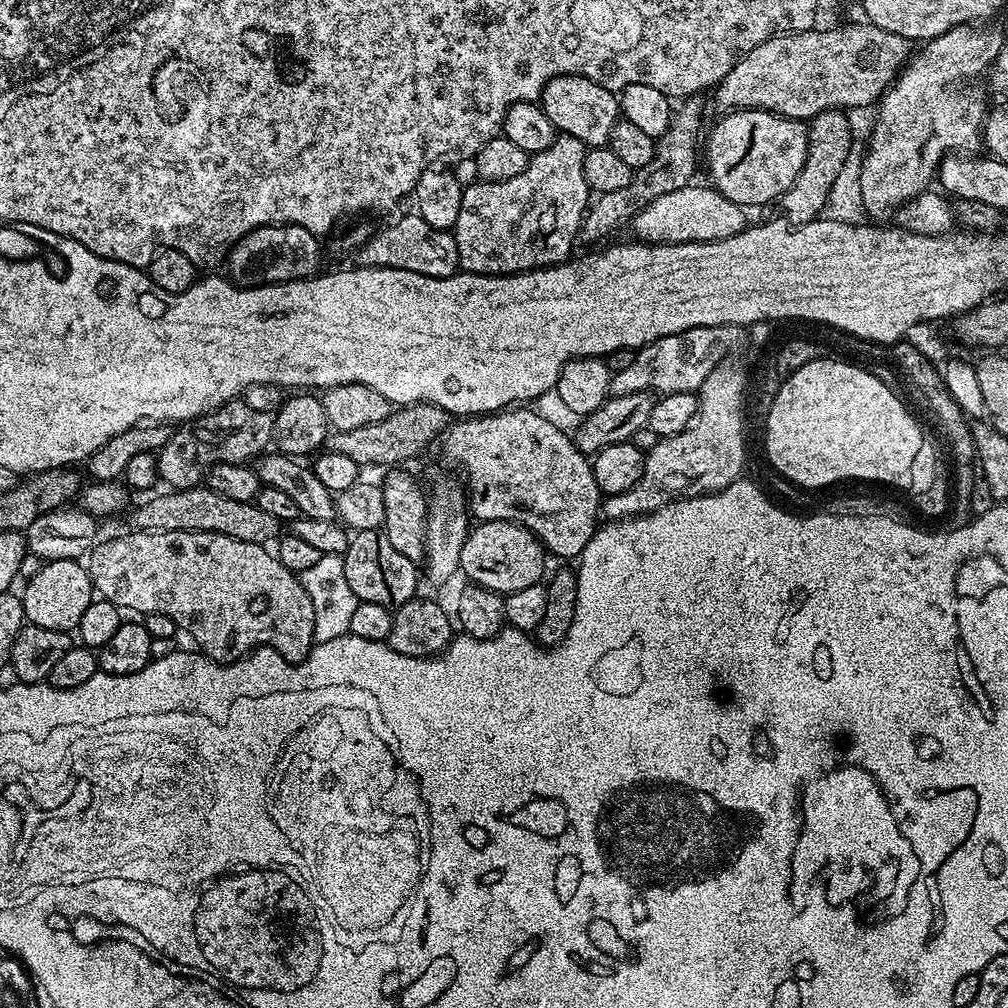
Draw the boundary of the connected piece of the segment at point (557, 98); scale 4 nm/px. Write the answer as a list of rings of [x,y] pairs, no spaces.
[[[555,76],[546,82],[538,101],[546,118],[556,127],[557,133],[573,136],[581,140],[589,149],[602,148],[608,143],[610,130],[614,130],[617,120],[621,119],[620,102],[617,93],[590,82],[581,76]]]

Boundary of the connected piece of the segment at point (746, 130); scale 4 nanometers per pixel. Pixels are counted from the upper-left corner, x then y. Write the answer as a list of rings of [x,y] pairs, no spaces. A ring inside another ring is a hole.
[[[732,110],[712,128],[708,136],[708,176],[711,187],[717,188],[730,202],[741,206],[748,204],[768,204],[779,201],[780,195],[798,178],[802,162],[806,162],[808,153],[808,129],[805,121],[791,120],[785,116],[776,116],[773,112],[754,112],[751,110]]]

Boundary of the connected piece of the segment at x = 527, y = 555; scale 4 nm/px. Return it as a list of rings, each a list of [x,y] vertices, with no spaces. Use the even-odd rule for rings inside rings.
[[[486,520],[469,531],[460,555],[460,572],[468,575],[473,585],[507,594],[534,586],[545,579],[544,556],[544,545],[530,530],[514,522]]]

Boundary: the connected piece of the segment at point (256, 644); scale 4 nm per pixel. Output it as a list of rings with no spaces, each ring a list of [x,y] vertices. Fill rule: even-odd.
[[[131,530],[125,536],[116,536],[113,540],[101,539],[93,547],[90,555],[86,560],[88,577],[92,579],[93,589],[103,599],[108,600],[111,604],[116,605],[121,610],[133,608],[139,614],[150,612],[161,612],[170,618],[174,618],[177,629],[189,632],[196,639],[195,647],[203,655],[222,664],[232,664],[235,660],[240,660],[249,655],[254,648],[273,648],[275,652],[280,652],[282,658],[299,662],[304,659],[305,655],[312,650],[314,643],[312,639],[312,607],[310,598],[304,594],[304,588],[300,585],[297,573],[288,572],[286,566],[280,564],[280,560],[263,544],[251,544],[235,540],[222,534],[213,532],[145,532],[143,530]]]

